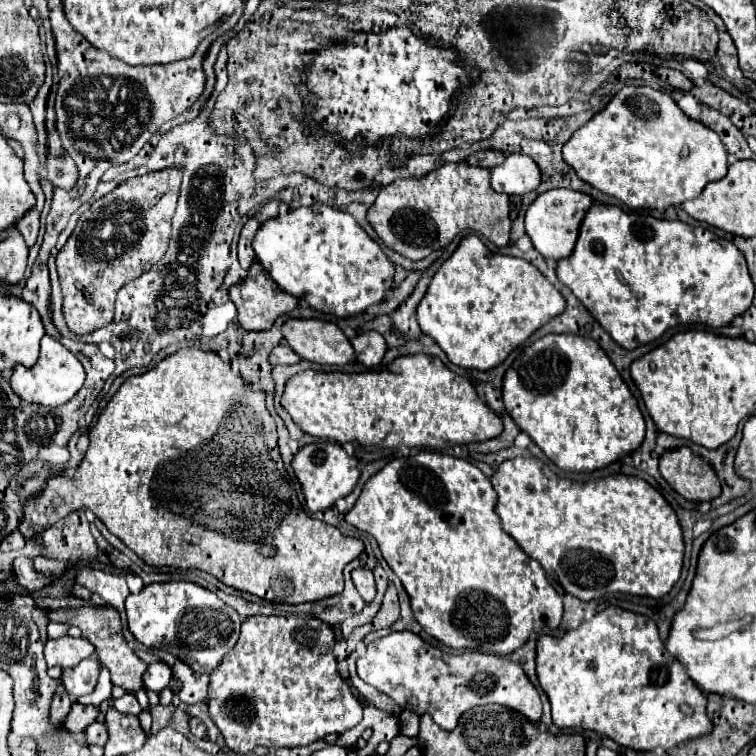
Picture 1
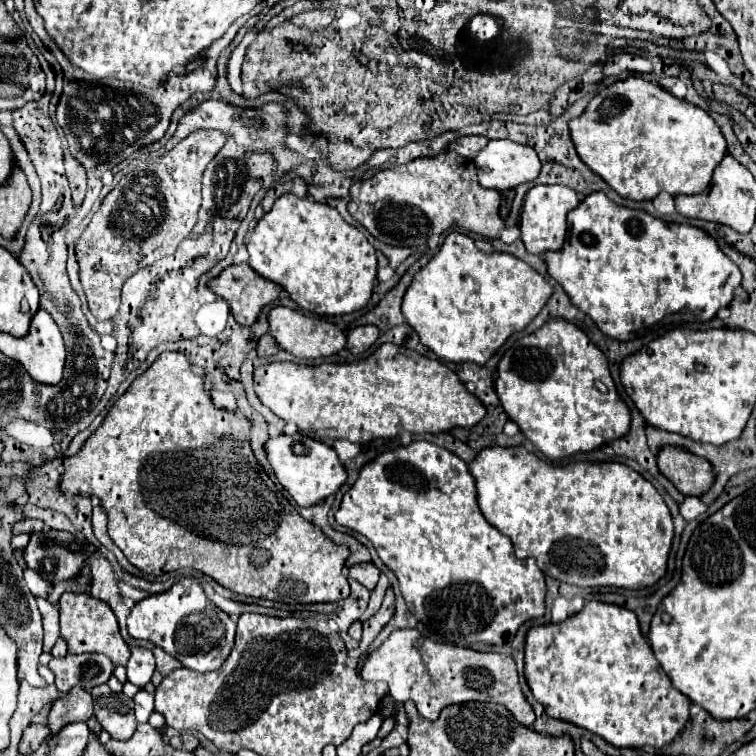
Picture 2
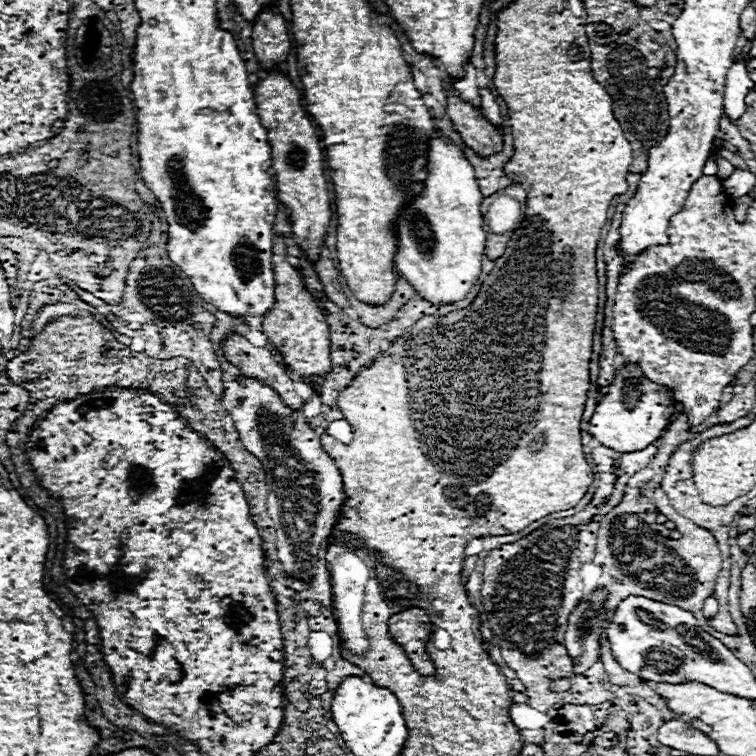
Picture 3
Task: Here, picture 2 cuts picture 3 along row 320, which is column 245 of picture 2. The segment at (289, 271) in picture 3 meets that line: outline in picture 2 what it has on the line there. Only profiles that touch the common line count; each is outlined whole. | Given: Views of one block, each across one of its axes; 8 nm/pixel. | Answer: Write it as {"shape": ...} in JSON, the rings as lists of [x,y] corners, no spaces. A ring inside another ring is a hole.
{"shape":[[[248,264],[230,266],[210,282],[210,290],[230,304],[234,320],[242,326],[252,326],[260,310],[274,302],[282,286],[256,274]]]}

